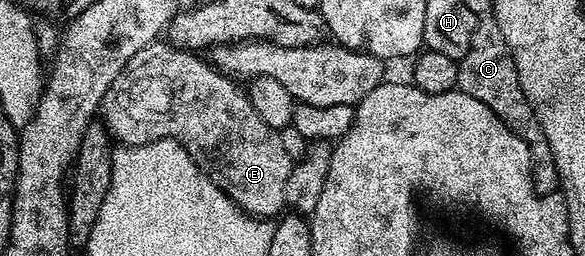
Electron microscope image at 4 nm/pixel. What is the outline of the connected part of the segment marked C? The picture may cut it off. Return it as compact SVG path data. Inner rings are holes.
M493 16L479 17L476 28L472 32L472 44L470 50L458 62L457 89L462 90L468 96L476 96L500 120L504 120L506 126L511 126L528 144L530 155L534 161L534 190L538 194L553 194L559 189L558 169L554 167L554 158L550 154L548 140L542 135L542 129L538 127L538 121L534 110L526 102L524 88L520 88L520 76L516 72L516 64L512 60L512 52L500 33Z

